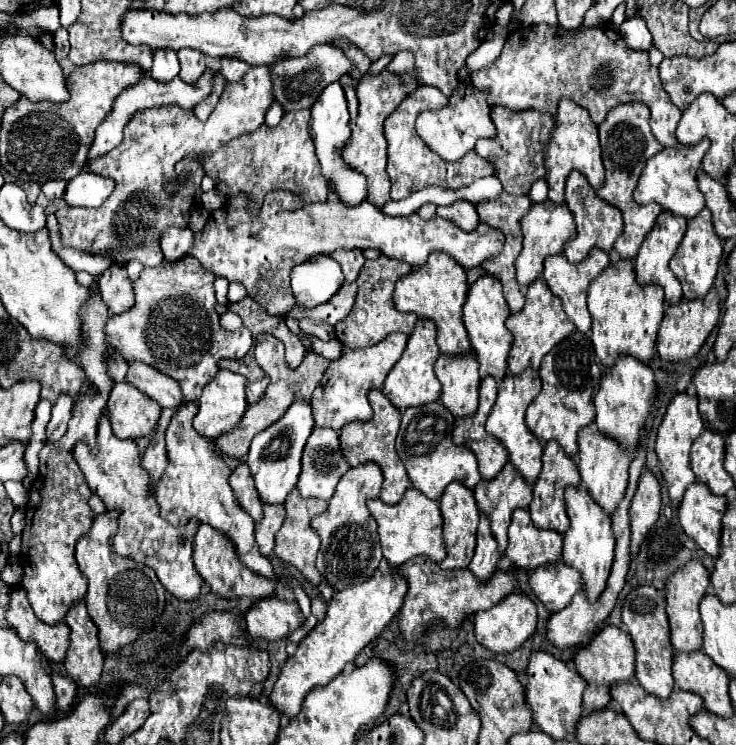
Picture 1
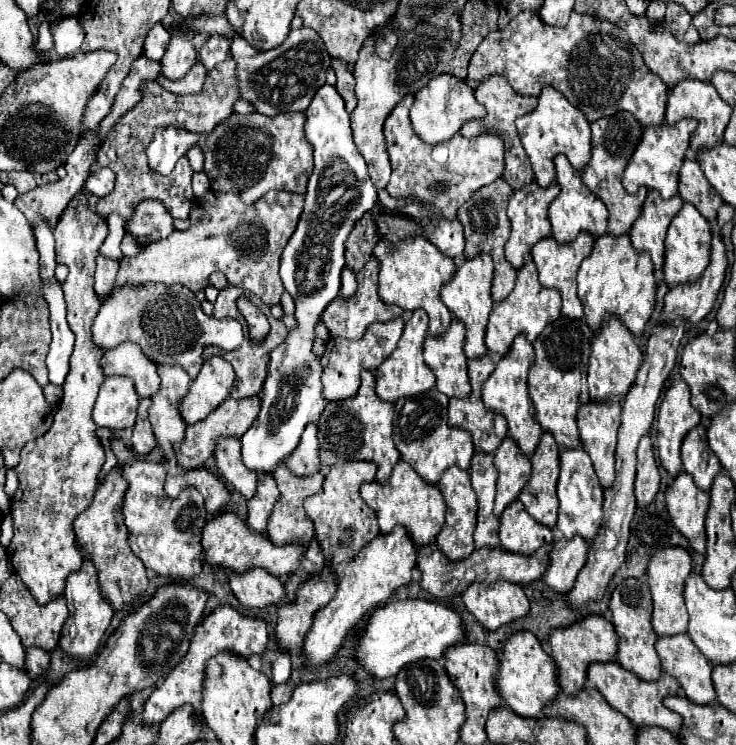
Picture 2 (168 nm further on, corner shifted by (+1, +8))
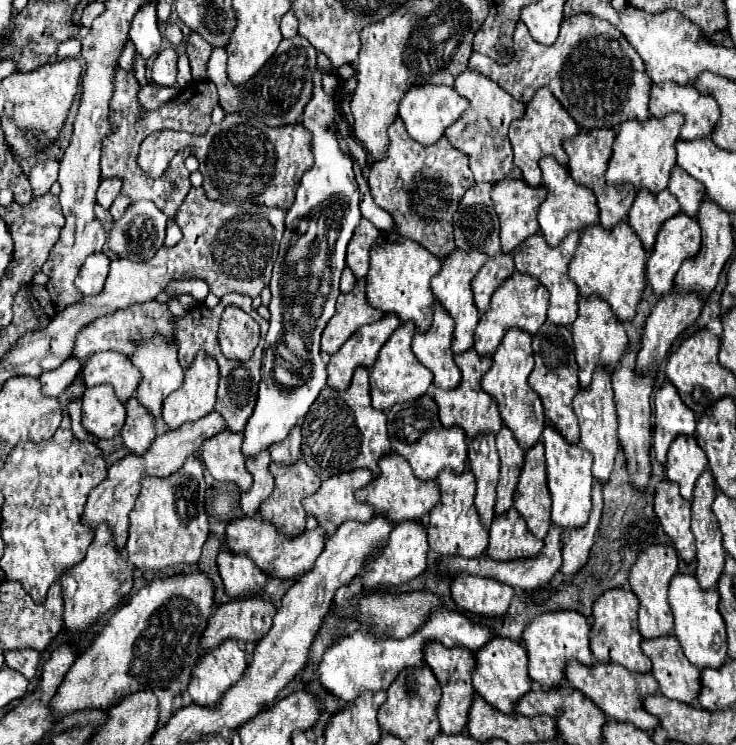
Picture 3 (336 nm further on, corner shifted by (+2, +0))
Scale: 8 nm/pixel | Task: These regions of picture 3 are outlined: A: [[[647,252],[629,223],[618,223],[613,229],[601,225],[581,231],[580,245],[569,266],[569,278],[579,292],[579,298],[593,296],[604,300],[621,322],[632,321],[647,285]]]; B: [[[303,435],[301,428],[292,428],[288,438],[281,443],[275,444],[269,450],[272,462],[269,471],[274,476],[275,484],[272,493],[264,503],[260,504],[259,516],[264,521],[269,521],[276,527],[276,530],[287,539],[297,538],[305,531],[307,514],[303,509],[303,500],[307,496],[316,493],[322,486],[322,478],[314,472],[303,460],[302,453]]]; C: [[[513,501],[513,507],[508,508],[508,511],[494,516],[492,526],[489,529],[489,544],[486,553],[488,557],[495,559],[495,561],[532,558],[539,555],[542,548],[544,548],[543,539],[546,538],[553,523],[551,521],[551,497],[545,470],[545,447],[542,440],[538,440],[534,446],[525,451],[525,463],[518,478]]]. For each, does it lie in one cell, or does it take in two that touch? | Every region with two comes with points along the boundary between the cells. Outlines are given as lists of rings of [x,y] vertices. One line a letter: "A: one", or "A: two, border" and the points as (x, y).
A: one
B: two, border (302, 460), (290, 465), (272, 462)
C: two, border (513, 505), (521, 514), (527, 527), (542, 540)

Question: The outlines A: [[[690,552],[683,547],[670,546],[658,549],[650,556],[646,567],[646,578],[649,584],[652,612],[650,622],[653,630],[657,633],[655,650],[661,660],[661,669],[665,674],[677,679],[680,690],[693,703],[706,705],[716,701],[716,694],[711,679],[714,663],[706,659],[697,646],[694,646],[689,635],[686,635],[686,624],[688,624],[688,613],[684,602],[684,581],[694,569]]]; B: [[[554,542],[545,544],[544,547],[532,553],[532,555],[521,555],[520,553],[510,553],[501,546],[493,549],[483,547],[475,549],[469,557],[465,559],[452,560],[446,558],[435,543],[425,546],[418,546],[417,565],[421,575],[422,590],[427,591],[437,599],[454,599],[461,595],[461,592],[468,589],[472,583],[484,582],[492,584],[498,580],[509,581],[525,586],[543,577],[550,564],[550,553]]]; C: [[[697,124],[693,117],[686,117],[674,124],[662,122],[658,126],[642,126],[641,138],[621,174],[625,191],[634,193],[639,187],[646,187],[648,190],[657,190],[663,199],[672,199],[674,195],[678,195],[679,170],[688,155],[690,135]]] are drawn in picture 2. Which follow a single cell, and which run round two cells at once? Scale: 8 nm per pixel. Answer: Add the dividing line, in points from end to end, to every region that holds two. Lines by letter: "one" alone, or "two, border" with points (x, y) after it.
A: two, border (685, 633), (671, 635), (658, 636)
B: one
C: one

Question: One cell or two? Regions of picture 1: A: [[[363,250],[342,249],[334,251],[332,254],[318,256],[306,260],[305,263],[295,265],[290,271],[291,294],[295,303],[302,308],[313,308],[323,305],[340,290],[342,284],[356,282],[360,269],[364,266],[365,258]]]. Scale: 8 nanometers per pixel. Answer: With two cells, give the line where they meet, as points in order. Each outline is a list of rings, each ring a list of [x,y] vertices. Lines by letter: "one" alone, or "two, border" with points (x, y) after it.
A: two, border (329, 256), (340, 266), (345, 283)

